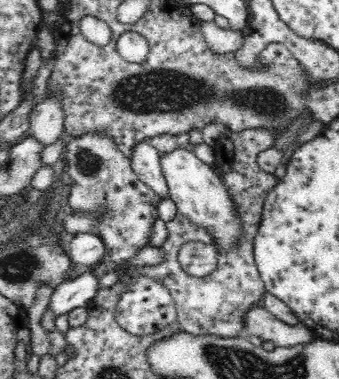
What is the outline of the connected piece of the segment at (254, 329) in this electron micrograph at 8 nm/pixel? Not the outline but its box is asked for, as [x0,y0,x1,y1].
[243,304,312,347]

